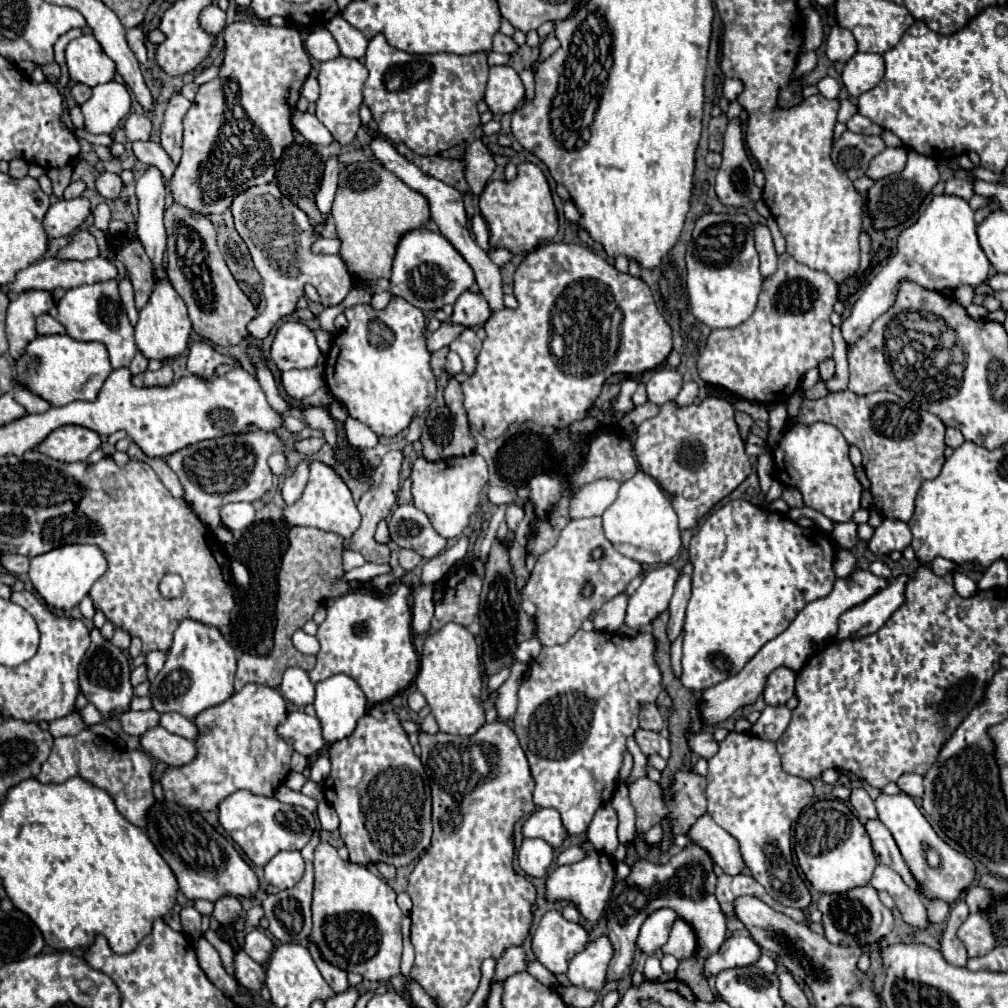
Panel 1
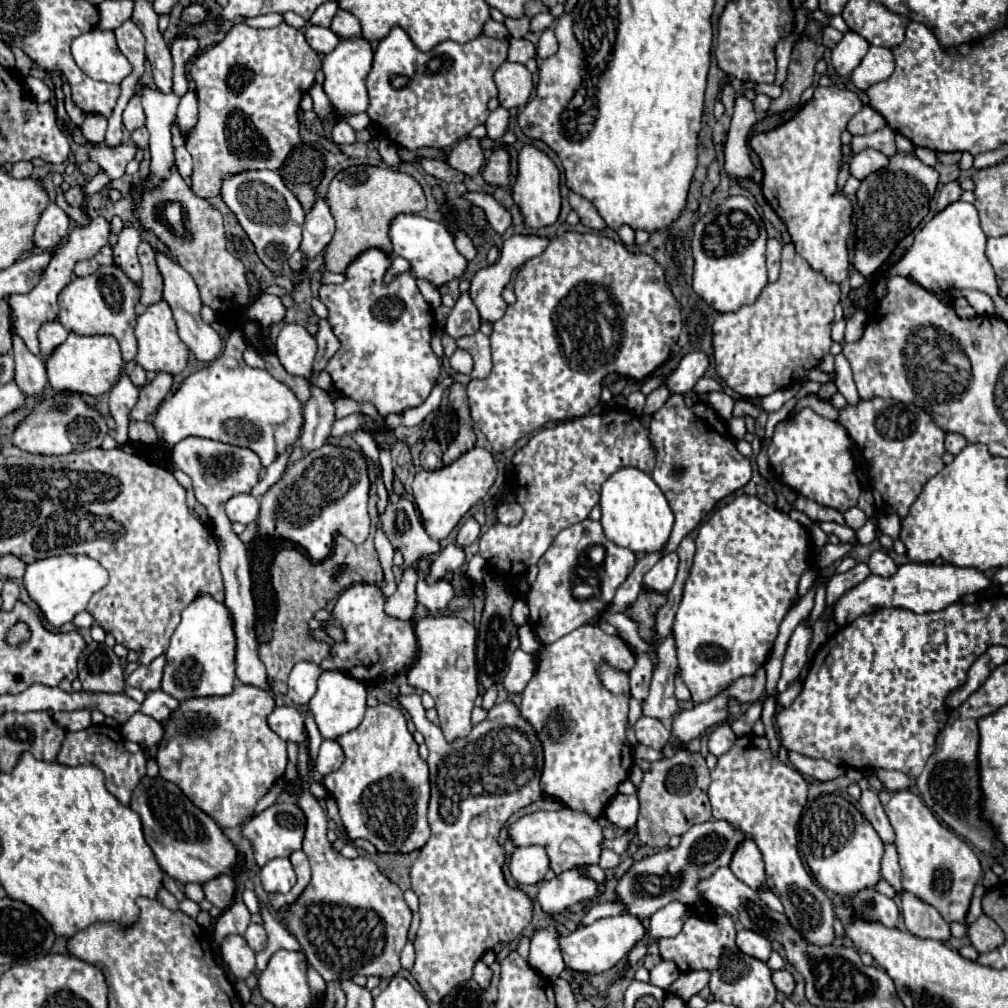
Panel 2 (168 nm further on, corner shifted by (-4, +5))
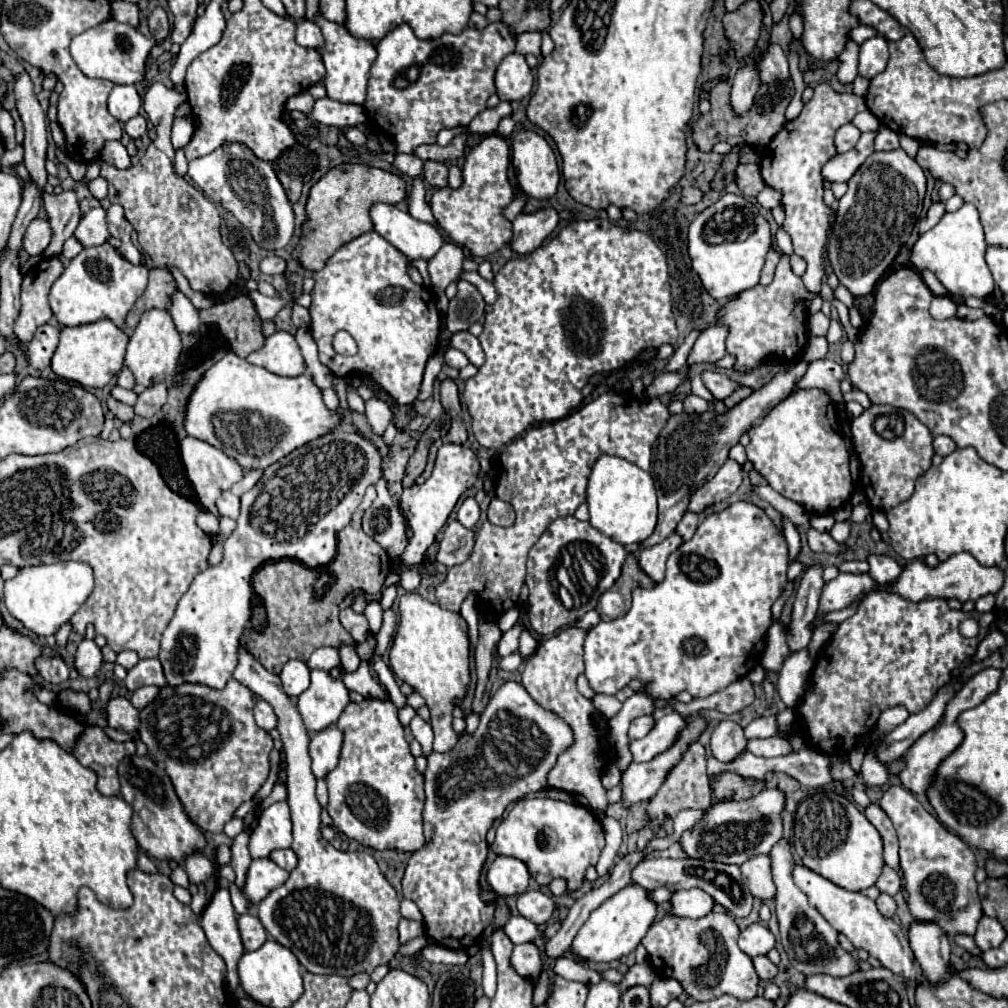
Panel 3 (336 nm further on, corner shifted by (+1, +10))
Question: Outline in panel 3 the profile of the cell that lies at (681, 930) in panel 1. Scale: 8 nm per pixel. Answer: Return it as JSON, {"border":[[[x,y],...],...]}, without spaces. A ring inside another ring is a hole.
{"border":[[[710,912],[704,918],[678,918],[666,914],[654,922],[642,944],[648,950],[652,970],[662,978],[676,978],[682,982],[682,990],[698,1000],[714,1000],[720,994],[732,994],[738,1000],[750,1000],[758,990],[758,974],[752,966],[752,958],[738,948],[738,926],[726,912]]]}

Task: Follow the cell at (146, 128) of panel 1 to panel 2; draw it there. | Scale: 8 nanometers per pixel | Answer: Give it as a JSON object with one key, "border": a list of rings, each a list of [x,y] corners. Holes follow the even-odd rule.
{"border":[[[131,97],[131,101],[127,103],[127,107],[123,111],[123,125],[127,127],[129,133],[133,133],[135,129],[145,125],[145,113],[143,113],[139,97]]]}

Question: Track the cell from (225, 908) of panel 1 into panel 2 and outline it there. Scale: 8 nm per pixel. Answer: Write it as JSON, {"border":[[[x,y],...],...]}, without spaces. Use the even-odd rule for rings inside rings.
{"border":[[[221,875],[209,883],[203,885],[205,897],[219,909],[227,909],[233,903],[235,897],[235,881],[231,875]]]}

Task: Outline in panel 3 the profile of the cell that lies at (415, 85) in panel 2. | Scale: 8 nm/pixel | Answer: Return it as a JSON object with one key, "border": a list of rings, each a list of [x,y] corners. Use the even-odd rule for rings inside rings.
{"border":[[[400,24],[392,32],[388,32],[378,44],[376,44],[378,56],[370,70],[370,82],[368,82],[368,98],[366,98],[366,112],[368,116],[388,134],[396,138],[396,154],[410,154],[420,144],[434,144],[436,134],[442,128],[456,128],[456,126],[468,126],[470,120],[486,108],[486,100],[496,92],[494,86],[494,72],[502,58],[510,52],[514,52],[514,38],[510,36],[510,30],[502,24],[488,24],[482,30],[476,28],[464,28],[460,34],[442,34],[436,40],[420,40],[412,32],[408,24]],[[398,78],[406,78],[408,84],[398,88]]]}

